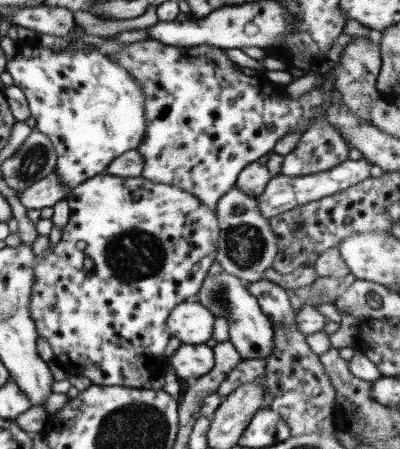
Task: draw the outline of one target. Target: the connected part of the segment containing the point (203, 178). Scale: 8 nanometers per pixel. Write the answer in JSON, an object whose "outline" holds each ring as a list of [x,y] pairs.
{"outline":[[[148,39],[126,45],[118,54],[108,56],[128,71],[144,93],[147,129],[137,149],[143,157],[141,177],[150,182],[179,186],[210,210],[215,210],[218,200],[235,186],[244,167],[273,151],[277,142],[292,130],[304,128],[303,132],[306,132],[324,112],[322,88],[311,89],[296,99],[290,99],[285,91],[287,86],[274,86],[265,74],[246,76],[228,59],[224,49],[216,46],[206,44],[180,48]]]}

